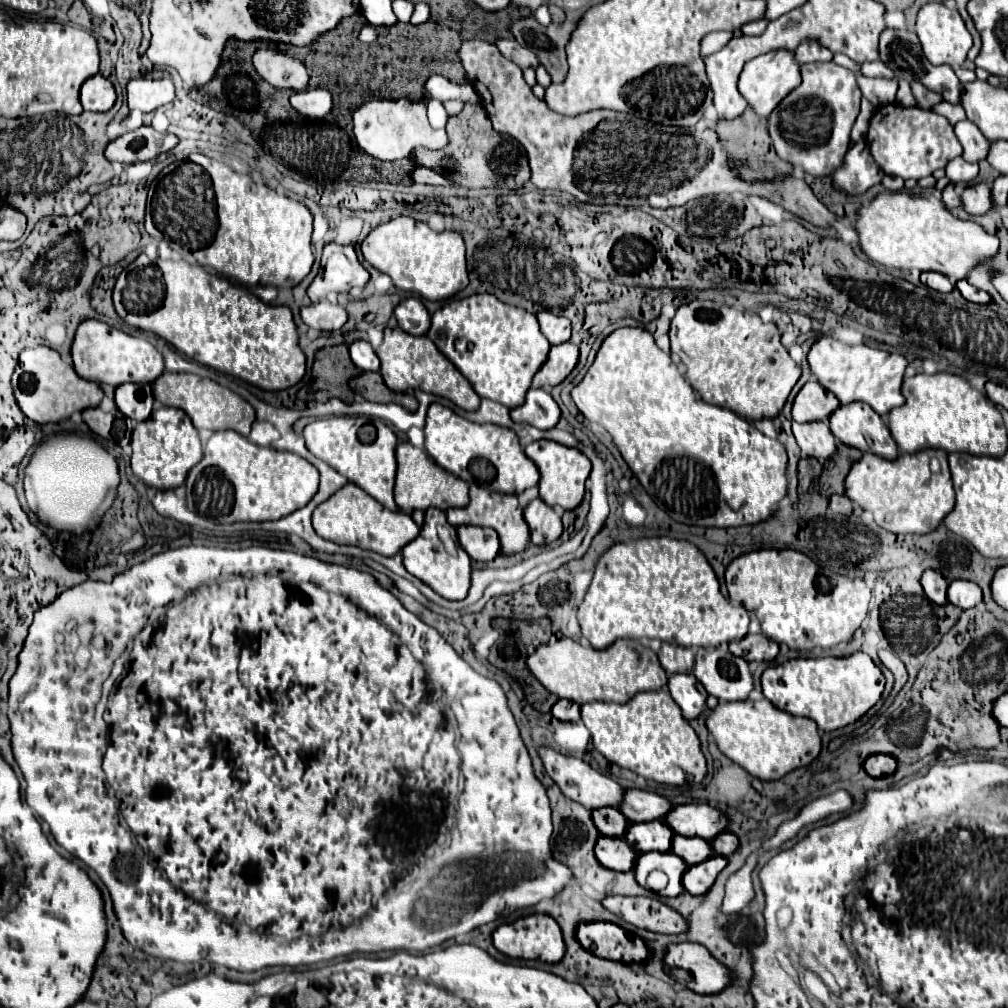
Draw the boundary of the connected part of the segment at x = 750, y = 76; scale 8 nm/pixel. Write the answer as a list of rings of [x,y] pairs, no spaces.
[[[778,48],[774,52],[766,52],[746,62],[738,80],[738,90],[746,98],[746,102],[754,108],[754,112],[758,112],[760,116],[768,116],[782,102],[782,98],[786,98],[800,82],[802,82],[800,64],[796,62],[794,52]]]

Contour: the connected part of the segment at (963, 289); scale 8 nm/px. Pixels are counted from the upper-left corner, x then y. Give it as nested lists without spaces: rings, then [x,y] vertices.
[[[958,280],[958,282],[956,282],[956,288],[960,290],[960,294],[962,294],[966,300],[970,300],[970,302],[974,302],[974,304],[990,304],[990,302],[992,302],[992,296],[990,296],[988,292],[972,286],[968,280]]]

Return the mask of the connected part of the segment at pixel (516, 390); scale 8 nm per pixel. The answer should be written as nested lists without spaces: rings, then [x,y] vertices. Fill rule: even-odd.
[[[472,294],[444,304],[434,312],[426,336],[466,376],[480,398],[496,400],[508,408],[522,404],[532,376],[544,364],[550,350],[550,342],[542,336],[536,316],[524,308],[500,302],[494,294]]]

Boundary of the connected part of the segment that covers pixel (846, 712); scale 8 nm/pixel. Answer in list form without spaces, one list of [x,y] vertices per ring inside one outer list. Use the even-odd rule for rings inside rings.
[[[864,652],[844,658],[798,658],[778,666],[770,666],[762,674],[764,696],[780,710],[794,716],[810,718],[820,730],[836,730],[856,722],[866,714],[884,690],[884,674]]]

